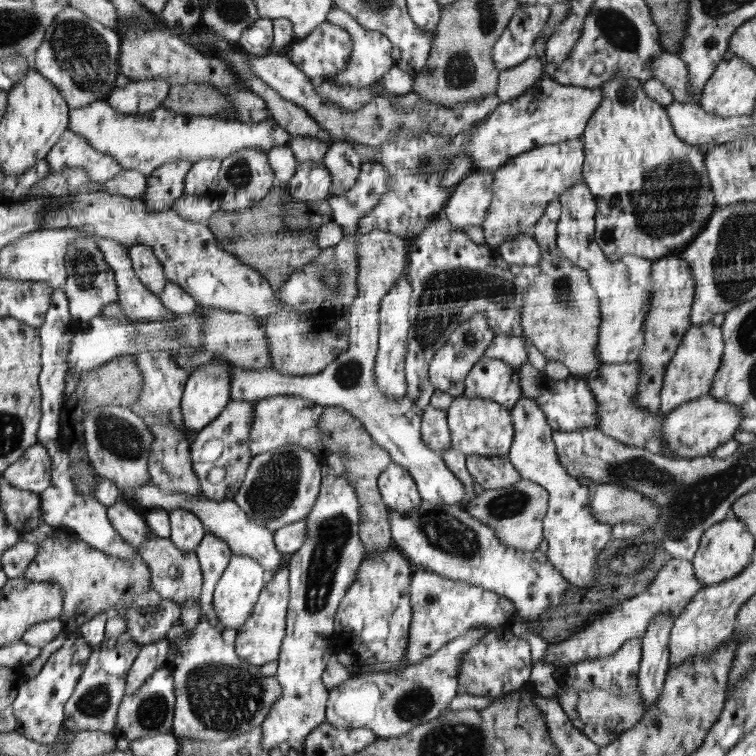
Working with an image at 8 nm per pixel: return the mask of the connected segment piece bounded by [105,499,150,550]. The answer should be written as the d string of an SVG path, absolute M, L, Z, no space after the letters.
M122 499L105 509L110 524L118 531L118 534L123 540L126 539L132 543L133 547L138 550L150 532L146 518L142 517Z

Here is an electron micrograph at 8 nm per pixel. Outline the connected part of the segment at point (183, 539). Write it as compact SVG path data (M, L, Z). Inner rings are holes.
M179 508L171 510L171 536L169 539L182 552L195 552L200 541L206 536L206 528L203 522L192 511Z

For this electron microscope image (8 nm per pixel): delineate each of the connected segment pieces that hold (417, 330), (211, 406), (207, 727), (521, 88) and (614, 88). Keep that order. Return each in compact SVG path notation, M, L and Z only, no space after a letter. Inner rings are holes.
M445 217L431 218L427 227L408 242L409 259L407 261L407 277L412 283L411 298L411 331L410 348L406 359L406 377L408 389L406 397L415 402L421 409L426 408L430 397L436 391L430 377L430 366L436 350L444 346L448 337L455 329L474 316L484 314L490 323L490 328L495 335L506 335L523 338L524 345L528 348L530 360L527 364L544 372L547 359L532 345L530 339L523 334L523 326L520 322L520 310L523 309L524 297L532 282L535 280L541 268L539 265L523 266L507 264L499 254L498 249L486 247L474 243L464 231L457 231Z
M223 362L200 366L187 378L181 412L188 432L198 435L225 409L232 396L231 375Z
M201 611L201 620L193 630L183 628L181 620L177 620L172 630L165 636L171 643L177 646L177 657L171 668L175 680L175 720L173 734L189 736L189 738L202 738L206 741L222 741L235 738L247 733L250 729L262 726L268 713L271 712L275 700L282 694L281 686L275 676L264 676L259 670L261 666L247 664L239 654L236 654L235 646L224 642L222 632L218 627L207 621Z
M530 56L515 68L501 71L496 91L499 104L520 97L531 85L534 85L534 82L542 78L542 57L538 57Z
M612 77L600 90L604 97L581 136L586 150L583 180L598 203L595 241L610 262L618 262L624 255L657 261L690 244L716 209L704 165L705 153L678 138L667 110L642 90L637 78Z

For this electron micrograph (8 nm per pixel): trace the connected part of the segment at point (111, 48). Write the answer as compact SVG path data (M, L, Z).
M69 5L47 28L42 44L32 57L32 65L55 84L67 105L75 108L106 98L116 88L118 54L120 38L114 29L102 28L101 22Z

